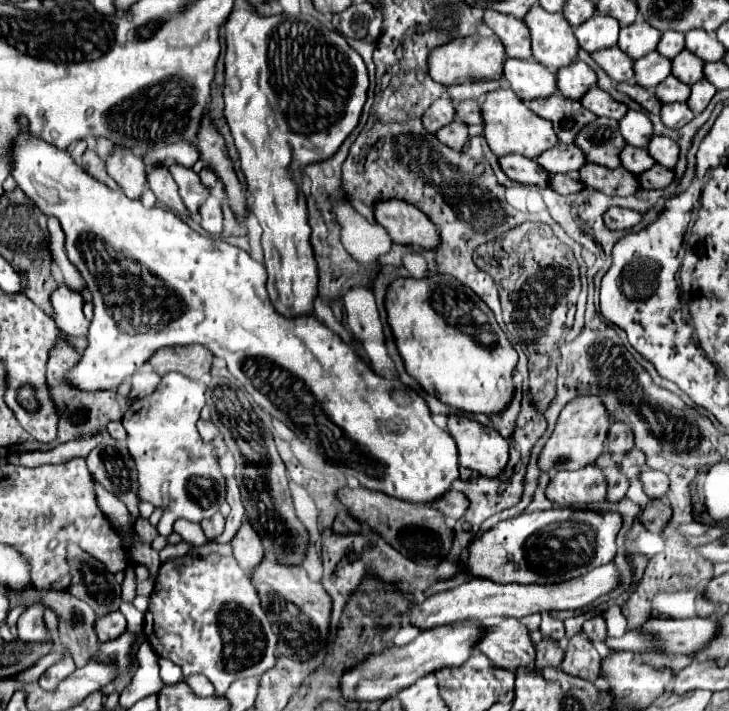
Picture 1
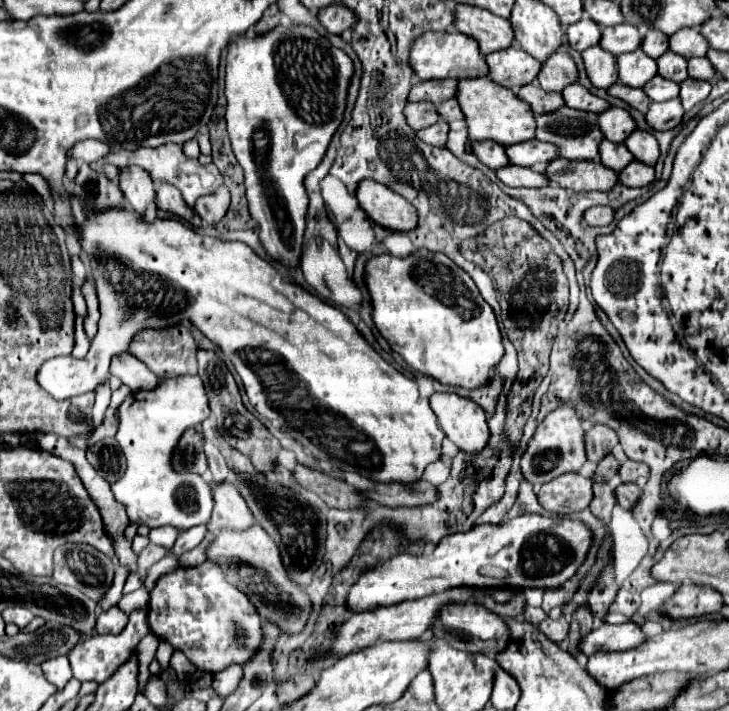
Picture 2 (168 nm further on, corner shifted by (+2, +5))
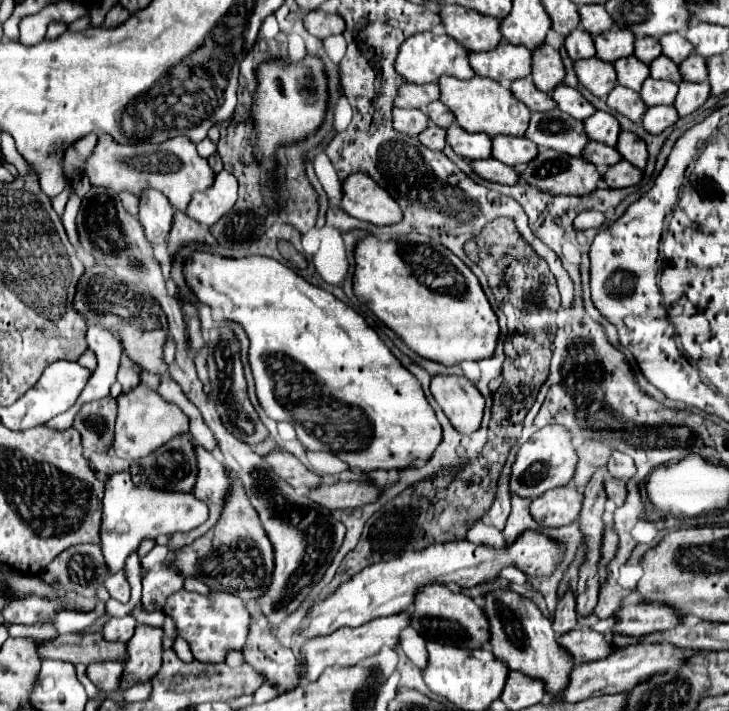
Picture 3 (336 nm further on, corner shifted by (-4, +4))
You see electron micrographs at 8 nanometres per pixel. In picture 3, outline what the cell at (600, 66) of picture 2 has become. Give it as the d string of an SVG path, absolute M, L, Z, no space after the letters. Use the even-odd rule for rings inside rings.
M598 58L576 60L574 72L576 72L578 80L582 82L582 86L598 98L606 98L610 94L610 90L616 86L614 66L598 60Z

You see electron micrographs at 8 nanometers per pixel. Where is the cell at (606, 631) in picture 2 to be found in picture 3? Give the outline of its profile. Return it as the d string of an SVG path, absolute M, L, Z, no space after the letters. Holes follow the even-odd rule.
M590 628L570 630L562 636L558 636L558 644L574 658L574 664L600 660L612 652L612 648L606 646L604 636Z

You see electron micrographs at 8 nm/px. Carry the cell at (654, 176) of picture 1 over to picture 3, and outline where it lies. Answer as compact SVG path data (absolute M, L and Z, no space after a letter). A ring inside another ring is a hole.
M618 162L616 166L608 166L606 172L602 174L602 180L610 188L628 188L634 186L642 180L642 170L630 166L630 162Z

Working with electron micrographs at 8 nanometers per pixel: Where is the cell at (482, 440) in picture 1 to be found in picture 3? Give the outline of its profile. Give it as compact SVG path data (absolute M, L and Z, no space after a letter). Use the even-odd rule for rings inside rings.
M432 376L430 392L456 430L474 432L480 428L484 396L464 376Z

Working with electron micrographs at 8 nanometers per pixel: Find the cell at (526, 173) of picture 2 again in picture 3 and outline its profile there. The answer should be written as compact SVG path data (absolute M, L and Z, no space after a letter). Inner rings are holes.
M494 158L472 162L472 170L488 182L496 182L496 184L516 184L518 182L518 172Z

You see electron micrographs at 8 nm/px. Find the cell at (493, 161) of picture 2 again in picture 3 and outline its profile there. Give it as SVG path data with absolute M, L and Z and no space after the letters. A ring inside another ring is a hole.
M454 124L446 128L446 140L452 146L452 150L466 160L480 160L492 156L492 140L486 134L470 134Z

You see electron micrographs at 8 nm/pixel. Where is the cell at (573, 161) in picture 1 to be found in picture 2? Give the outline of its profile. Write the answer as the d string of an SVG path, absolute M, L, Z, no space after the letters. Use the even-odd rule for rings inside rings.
M524 141L506 147L506 153L512 161L512 165L524 165L524 167L534 167L534 165L548 165L552 157L556 157L556 145L548 145L544 141Z

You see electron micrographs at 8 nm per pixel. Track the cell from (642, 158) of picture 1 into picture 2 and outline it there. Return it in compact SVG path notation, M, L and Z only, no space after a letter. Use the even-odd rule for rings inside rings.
M602 141L600 143L600 161L614 169L614 171L620 171L624 169L628 163L634 161L632 153L628 153L628 149L624 149L622 143L612 143L612 141Z

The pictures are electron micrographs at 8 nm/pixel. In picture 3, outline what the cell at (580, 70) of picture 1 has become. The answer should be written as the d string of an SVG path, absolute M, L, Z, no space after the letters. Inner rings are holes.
M548 44L538 46L538 50L532 52L534 66L532 66L532 80L538 90L550 92L554 86L558 86L564 80L564 66L558 50L554 50Z

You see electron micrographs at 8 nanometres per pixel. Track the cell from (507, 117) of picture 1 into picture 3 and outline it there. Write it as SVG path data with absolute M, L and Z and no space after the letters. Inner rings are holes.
M442 76L438 80L438 86L442 90L442 104L454 114L456 122L468 130L468 132L484 132L490 138L494 134L510 134L510 136L522 136L528 126L530 110L526 104L518 102L514 94L504 88L500 82L492 78L482 78L474 76L470 80L456 80L452 76Z

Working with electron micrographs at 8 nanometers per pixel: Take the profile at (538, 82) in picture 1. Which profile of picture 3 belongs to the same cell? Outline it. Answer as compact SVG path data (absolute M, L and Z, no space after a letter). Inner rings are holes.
M500 42L494 50L488 52L468 52L470 68L476 74L488 76L496 82L518 80L530 76L532 52L524 46L514 46L510 42Z

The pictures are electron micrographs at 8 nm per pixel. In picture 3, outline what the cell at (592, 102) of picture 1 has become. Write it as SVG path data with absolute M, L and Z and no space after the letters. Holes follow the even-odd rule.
M558 84L558 86L550 92L550 96L554 98L556 106L558 106L562 112L570 114L570 116L576 118L576 120L584 120L584 118L588 118L590 114L596 112L596 108L594 108L576 88L570 88L570 86L566 86L566 84Z

